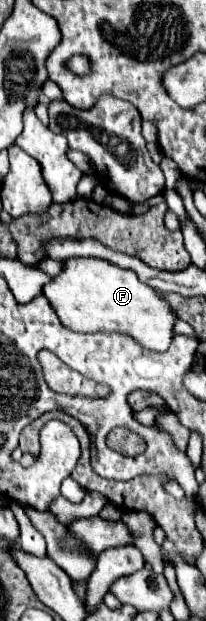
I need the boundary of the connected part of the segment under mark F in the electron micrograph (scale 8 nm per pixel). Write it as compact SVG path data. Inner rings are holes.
M68 258L62 262L62 272L54 276L42 290L60 322L76 332L126 332L144 348L164 352L170 346L176 314L152 290L142 284L132 270L118 268L100 258Z

